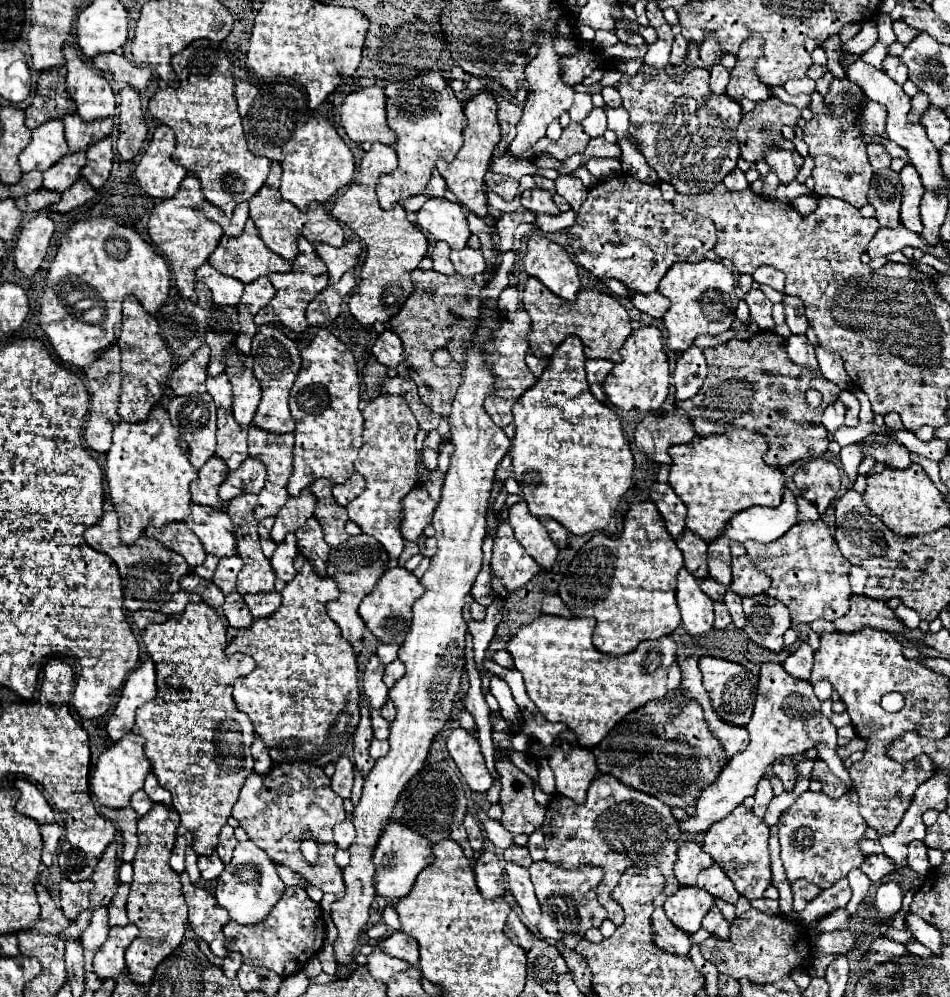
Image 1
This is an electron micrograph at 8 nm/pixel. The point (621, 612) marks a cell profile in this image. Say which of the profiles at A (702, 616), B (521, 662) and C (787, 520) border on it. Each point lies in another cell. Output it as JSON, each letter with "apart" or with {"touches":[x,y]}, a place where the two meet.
{"A":{"touches":[676,597]},"B":{"touches":[593,635]},"C":"apart"}

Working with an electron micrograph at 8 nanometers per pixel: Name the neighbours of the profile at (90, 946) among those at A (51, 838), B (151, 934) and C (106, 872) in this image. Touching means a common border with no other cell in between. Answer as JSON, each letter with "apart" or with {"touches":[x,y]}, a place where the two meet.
{"A":"apart","B":"apart","C":{"touches":[100,904]}}

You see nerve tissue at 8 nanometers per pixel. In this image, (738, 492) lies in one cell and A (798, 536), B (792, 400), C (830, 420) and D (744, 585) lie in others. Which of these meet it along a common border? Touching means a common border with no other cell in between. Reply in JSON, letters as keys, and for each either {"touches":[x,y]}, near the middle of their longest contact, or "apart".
{"A":"apart","B":{"touches":[732,430]},"C":"apart","D":"apart"}

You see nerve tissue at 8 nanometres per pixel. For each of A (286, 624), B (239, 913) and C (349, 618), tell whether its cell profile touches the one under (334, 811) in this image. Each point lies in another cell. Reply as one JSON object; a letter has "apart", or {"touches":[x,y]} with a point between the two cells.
{"A":{"touches":[298,761]},"B":{"touches":[263,850]},"C":"apart"}

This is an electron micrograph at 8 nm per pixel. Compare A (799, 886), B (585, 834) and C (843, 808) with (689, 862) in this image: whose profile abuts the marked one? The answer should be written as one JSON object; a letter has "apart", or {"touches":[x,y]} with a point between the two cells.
{"A":"apart","B":{"touches":[675,862]},"C":"apart"}

